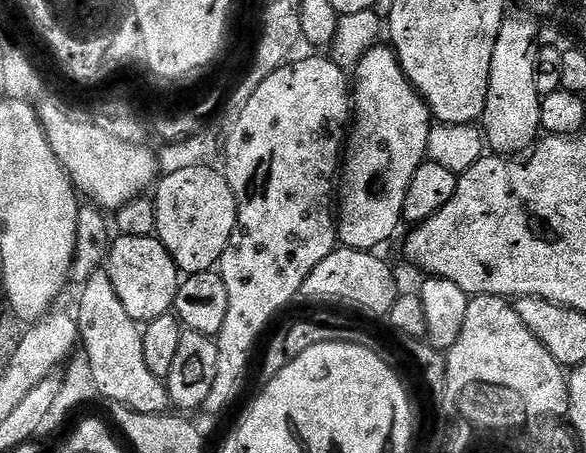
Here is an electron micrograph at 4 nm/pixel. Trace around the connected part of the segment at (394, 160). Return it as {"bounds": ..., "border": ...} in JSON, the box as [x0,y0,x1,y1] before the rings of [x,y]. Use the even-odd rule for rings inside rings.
{"bounds":[337,44,432,252],"border":[[[387,44],[372,46],[353,70],[353,125],[345,142],[341,189],[337,194],[337,238],[346,249],[375,252],[398,232],[403,222],[405,192],[409,192],[413,172],[427,158],[432,129],[431,110],[405,76],[394,49]]]}

